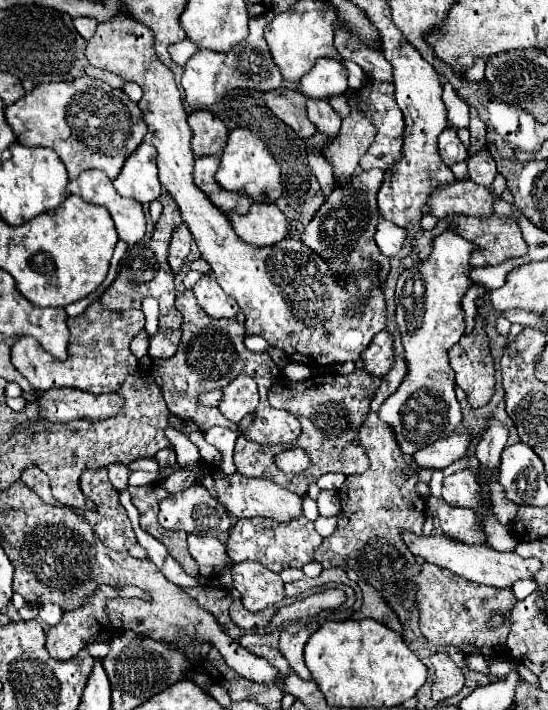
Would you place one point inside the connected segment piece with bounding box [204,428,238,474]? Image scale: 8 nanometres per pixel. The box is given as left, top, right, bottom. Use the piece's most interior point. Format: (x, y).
(223, 438)

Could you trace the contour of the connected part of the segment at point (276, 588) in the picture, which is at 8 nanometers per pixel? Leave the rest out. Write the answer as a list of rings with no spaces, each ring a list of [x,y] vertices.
[[[244,560],[234,564],[232,584],[242,594],[242,604],[250,612],[258,612],[284,600],[284,582],[280,574],[268,572],[260,562]]]

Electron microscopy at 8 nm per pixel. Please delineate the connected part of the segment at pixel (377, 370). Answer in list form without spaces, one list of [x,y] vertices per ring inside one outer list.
[[[380,332],[374,336],[374,340],[368,344],[368,348],[362,352],[362,362],[364,362],[364,370],[368,374],[374,374],[374,376],[384,376],[390,366],[392,366],[392,356],[394,356],[394,350],[392,350],[392,338],[388,336],[388,332]]]

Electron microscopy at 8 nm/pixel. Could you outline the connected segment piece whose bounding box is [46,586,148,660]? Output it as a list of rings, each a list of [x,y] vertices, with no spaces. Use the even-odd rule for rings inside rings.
[[[100,586],[96,590],[96,594],[78,610],[72,610],[72,612],[64,612],[62,614],[62,620],[52,626],[46,634],[46,650],[52,658],[56,660],[70,660],[72,656],[76,656],[84,646],[90,646],[94,642],[104,642],[104,640],[110,640],[114,630],[108,622],[108,616],[104,612],[104,604],[108,598],[114,598],[114,596],[140,596],[140,598],[148,598],[148,594],[144,594],[140,588],[134,588],[134,586],[126,586],[126,588],[112,588],[112,586]]]

